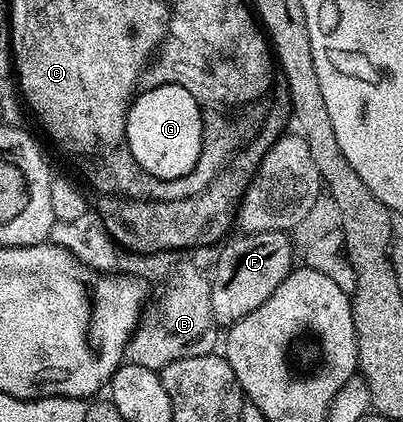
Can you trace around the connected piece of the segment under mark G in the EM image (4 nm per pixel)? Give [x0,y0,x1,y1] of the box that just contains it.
[127,84,203,182]

